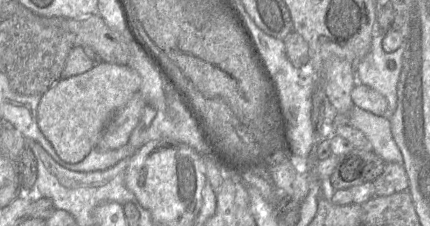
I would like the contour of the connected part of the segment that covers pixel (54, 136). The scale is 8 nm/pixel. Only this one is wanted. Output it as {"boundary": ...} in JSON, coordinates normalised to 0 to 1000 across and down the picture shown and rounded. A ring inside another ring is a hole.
{"boundary":[[[235,270],[198,323],[140,350],[98,416],[91,566],[142,704],[181,721],[223,655],[260,513],[323,403],[326,376],[328,345],[305,296]]]}

